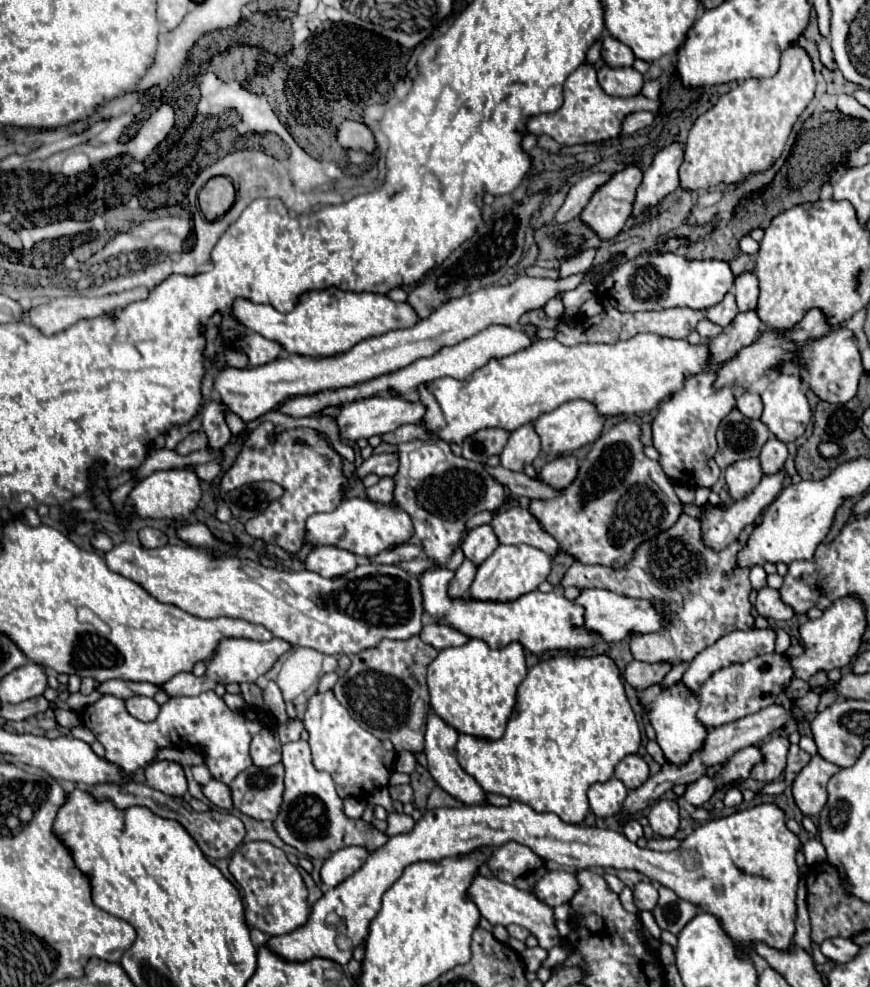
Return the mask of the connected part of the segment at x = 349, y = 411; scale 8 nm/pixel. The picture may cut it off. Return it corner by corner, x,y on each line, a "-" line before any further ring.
368,397
368,399
360,399
360,401
342,405
334,421
338,425
340,439
356,441
356,439
368,439
372,435
390,433
396,427
406,425
406,423
420,423
422,415
424,415
424,405
420,405
418,401
410,403
410,401
404,401
402,397

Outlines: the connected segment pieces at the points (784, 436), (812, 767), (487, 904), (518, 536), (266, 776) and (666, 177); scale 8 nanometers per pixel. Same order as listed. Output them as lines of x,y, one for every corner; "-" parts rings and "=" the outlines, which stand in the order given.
780,373
776,375
768,387
762,393
762,401
764,401
764,413
760,417
760,421
770,429
770,433
782,441
782,443
790,443
796,441
798,437
804,435
808,423
810,423
810,407
808,407
808,399
804,393
804,383
800,381
800,375
796,373
=
814,755
792,783
792,795
804,815
818,815
828,801
826,783
840,771
838,765
=
474,875
472,879
472,885
468,887
466,891
466,897
470,901
474,901
474,905
478,907
480,915
486,917
492,925
520,925
520,927
526,927
536,939
538,939
538,945
542,949
552,949
554,945
560,943
560,935
554,927
554,917
552,917
552,907
544,905
542,901
536,901
536,897
532,897
532,891
522,891
522,889
516,889
508,883
502,883
494,877
482,877
482,875
=
512,507
502,513
496,513
490,525
496,533
498,543
506,543
506,545
526,543
544,551
550,559
554,559
558,553
556,539
540,527
540,523
528,513
528,509
=
280,763
268,769
254,765
244,769
230,783
234,809
258,821
272,821
272,817
276,817
280,809
280,793
284,791
282,777
284,767
=
678,143
656,153
652,167
644,173
644,179
636,191
632,205
632,217
638,219
646,209
656,207
666,195
678,189
678,169
682,165
684,151

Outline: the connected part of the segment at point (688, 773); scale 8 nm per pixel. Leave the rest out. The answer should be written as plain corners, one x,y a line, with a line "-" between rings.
770,705
768,709
762,709
758,713
752,713
748,717
742,717
738,721
732,721
728,725
722,725
722,727
716,727
716,729
710,729
706,739
704,739
704,745
700,751
696,751
694,755
690,755
690,759
682,765
674,765
674,763
666,763
660,773
648,777
648,781
636,789
632,789
624,801
624,809
622,809
622,823
630,817
630,815
636,815
640,813
642,809
654,805
654,801
658,801
666,791
670,791
674,785
680,785
680,783
692,783
696,779
700,779
702,775
706,775
706,769
708,767
714,767
714,765
720,765
724,763
728,757
732,757
732,753
744,749
744,747
750,747
754,743
760,743
764,739
768,739
774,731
782,729
786,723
786,709
780,707
780,705

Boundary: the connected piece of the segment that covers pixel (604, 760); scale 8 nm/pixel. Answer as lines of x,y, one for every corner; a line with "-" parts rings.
558,655
558,657
552,657
548,661
540,661
536,667
532,667
526,675
526,679
522,681
522,685
518,687
518,693
516,693
516,707
510,715
510,721
506,725
506,731
504,735
498,739
498,741
484,741
484,739
476,739
476,737
470,737
470,735
460,735
458,737
458,745
456,745
456,751
458,751
458,763
462,765
462,769
472,775
486,793
496,793
496,795
504,795
512,801
520,801
520,803
526,803
530,805
532,809
536,809
538,813
542,811
550,811
550,813
556,813
562,821
566,823
582,823
586,819
586,815
590,813
590,803
588,803
588,789
590,785
594,783
604,783
608,781
612,775
614,775
614,767
618,761
622,761
626,755
632,755
632,753
638,753
640,749
640,729
636,725
636,715
626,699
626,693
624,693
624,681
620,677
620,671
616,669
614,661
604,657
604,655
596,655
596,657
578,657
578,655

